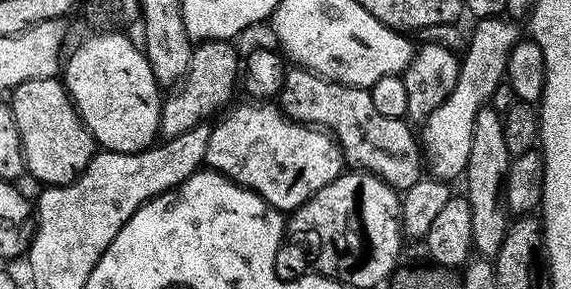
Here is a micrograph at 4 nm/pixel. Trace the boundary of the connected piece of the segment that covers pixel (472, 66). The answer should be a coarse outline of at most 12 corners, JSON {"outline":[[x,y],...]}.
{"outline":[[495,16],[473,23],[452,96],[421,123],[424,166],[461,179],[472,152],[462,117],[491,101],[520,41]]}

